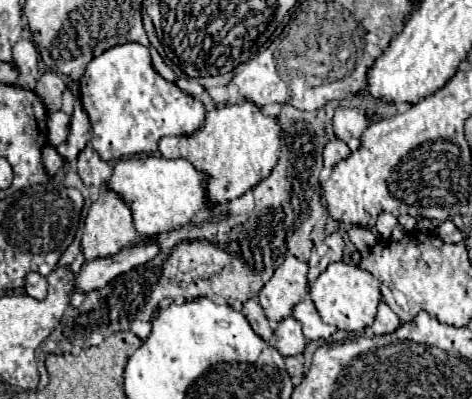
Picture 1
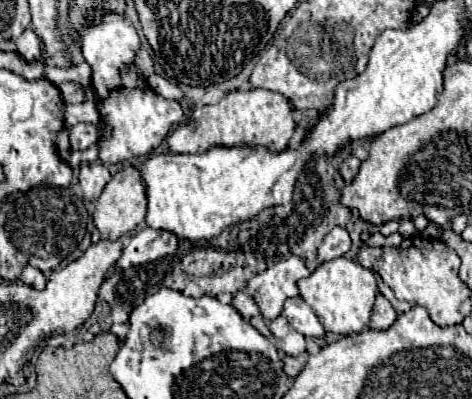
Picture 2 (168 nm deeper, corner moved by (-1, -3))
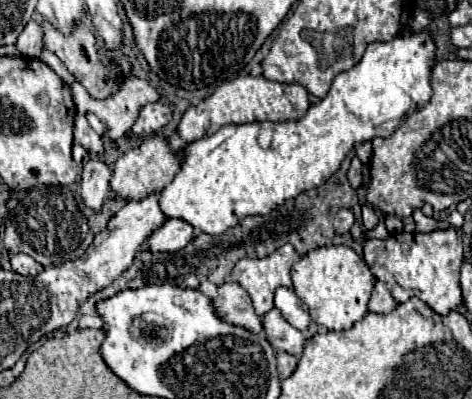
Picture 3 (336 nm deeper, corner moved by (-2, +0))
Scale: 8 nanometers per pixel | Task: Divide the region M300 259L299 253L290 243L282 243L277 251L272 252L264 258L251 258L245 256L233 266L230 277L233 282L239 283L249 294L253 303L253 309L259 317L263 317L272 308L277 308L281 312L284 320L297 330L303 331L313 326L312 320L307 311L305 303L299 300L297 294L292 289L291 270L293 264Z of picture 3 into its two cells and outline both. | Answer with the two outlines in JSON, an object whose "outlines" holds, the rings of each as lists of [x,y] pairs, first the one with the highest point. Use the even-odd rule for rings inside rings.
{"outlines":[[[[282,243],[277,251],[264,258],[251,258],[245,256],[233,266],[230,277],[233,282],[239,283],[249,294],[253,303],[253,309],[259,317],[263,317],[274,308],[274,294],[279,287],[292,288],[291,270],[293,264],[300,259],[299,253],[290,243]]],[[[277,288],[274,294],[274,307],[281,312],[283,319],[297,330],[309,330],[313,326],[305,303],[299,300],[292,288]]]]}

